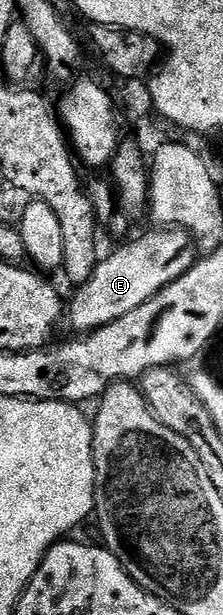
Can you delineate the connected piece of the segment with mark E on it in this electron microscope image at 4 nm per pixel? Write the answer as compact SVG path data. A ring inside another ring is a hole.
M158 227L157 232L149 232L138 240L122 246L118 252L98 263L96 270L85 284L76 289L73 301L67 304L67 320L74 333L88 334L94 328L102 328L131 310L139 310L159 290L175 282L195 263L195 241L183 228Z

